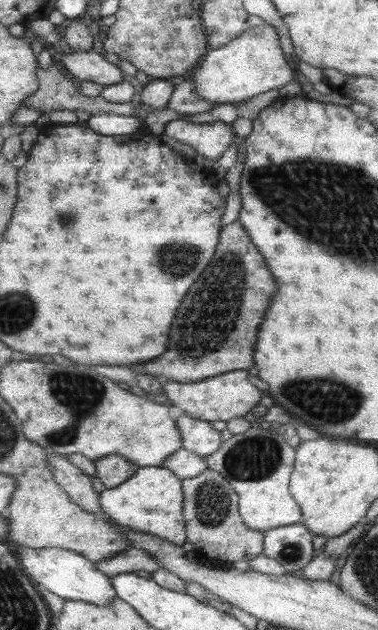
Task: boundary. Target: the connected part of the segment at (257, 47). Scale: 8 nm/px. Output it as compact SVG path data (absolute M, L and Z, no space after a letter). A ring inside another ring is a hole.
M264 24L251 27L226 46L214 49L200 61L200 67L191 77L196 83L194 91L204 101L215 103L244 102L258 95L278 90L294 83L294 69L289 57L282 52L280 37L275 25Z

